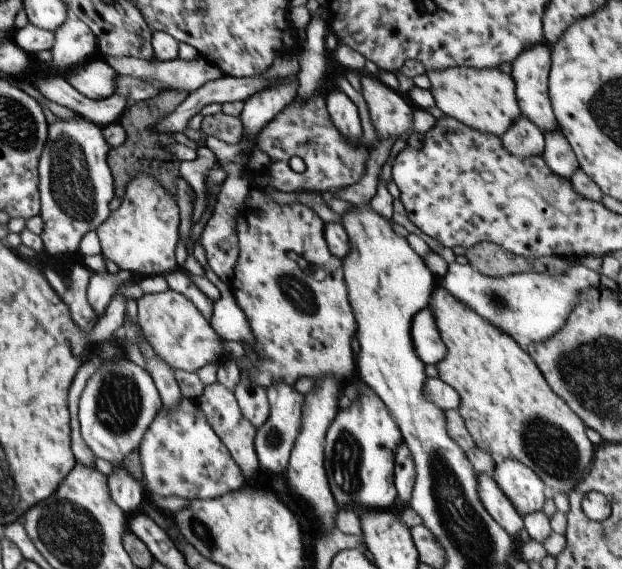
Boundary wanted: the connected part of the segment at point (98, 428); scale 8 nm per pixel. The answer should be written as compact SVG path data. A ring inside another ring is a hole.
M117 358L96 369L83 389L78 407L84 443L96 457L115 467L140 446L149 425L162 409L162 400L148 372L128 358Z

